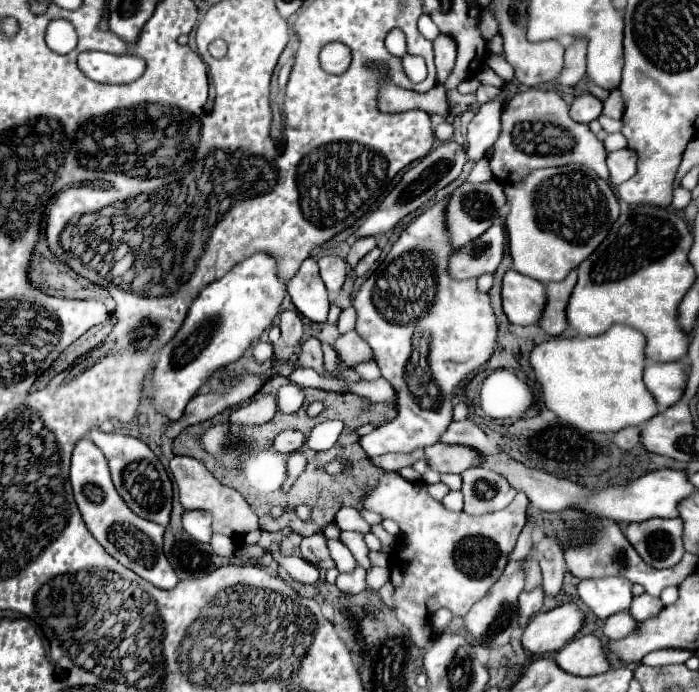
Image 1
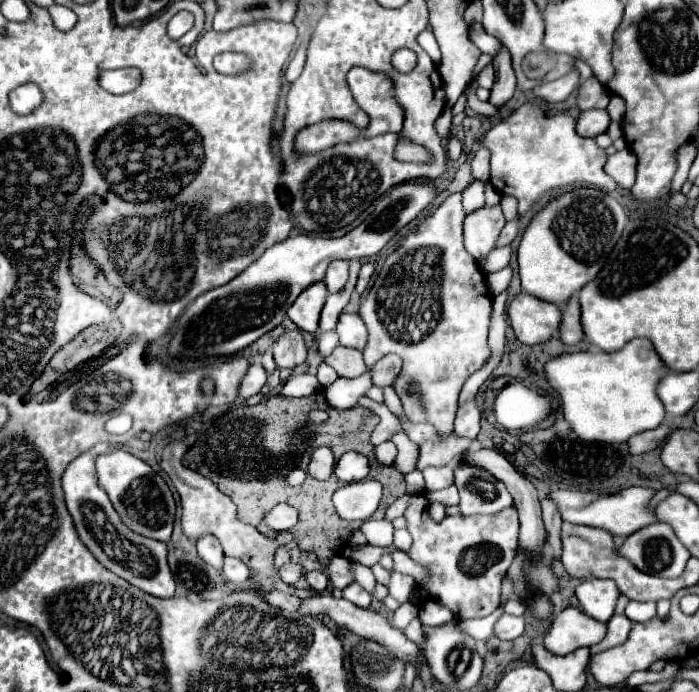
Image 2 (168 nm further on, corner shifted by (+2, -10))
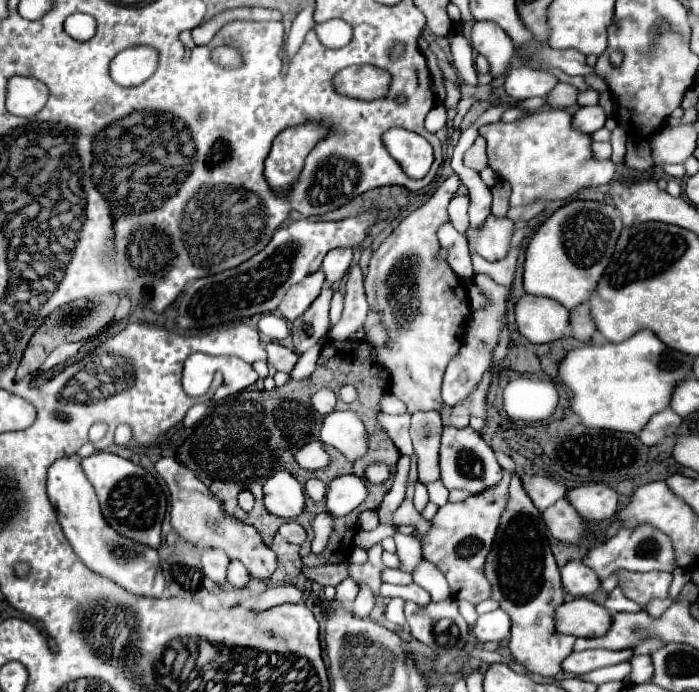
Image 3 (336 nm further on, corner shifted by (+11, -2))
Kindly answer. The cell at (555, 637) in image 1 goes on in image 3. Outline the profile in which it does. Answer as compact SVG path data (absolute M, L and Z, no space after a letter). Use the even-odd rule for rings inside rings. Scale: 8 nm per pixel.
M574 598L556 610L556 628L572 636L604 636L610 630L612 614L590 598Z

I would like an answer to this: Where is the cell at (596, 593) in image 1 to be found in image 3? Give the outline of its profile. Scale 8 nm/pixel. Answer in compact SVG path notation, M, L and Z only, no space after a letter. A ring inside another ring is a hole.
M570 560L560 568L562 574L562 586L568 594L572 594L574 598L580 596L592 596L598 588L600 582L594 574L592 568L584 566L580 560Z

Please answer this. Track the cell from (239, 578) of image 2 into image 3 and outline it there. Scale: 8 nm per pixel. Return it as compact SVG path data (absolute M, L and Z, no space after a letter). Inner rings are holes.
M232 560L228 566L228 582L236 588L244 588L250 582L250 574L244 570L244 566L240 566L240 562Z

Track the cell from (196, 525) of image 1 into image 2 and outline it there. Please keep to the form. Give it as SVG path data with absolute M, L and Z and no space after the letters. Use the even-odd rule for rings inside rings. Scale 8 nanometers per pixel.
M205 536L205 538L199 538L197 542L195 542L195 546L197 546L197 552L199 552L199 556L207 562L207 564L211 564L213 568L221 568L223 566L223 550L221 550L221 544L217 542L217 538L213 538L213 536Z

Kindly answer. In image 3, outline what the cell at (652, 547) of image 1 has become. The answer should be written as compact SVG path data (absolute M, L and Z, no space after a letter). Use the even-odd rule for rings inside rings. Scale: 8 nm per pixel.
M648 524L638 526L636 530L618 530L618 534L614 538L610 538L606 544L600 544L600 546L592 548L582 558L582 562L596 572L596 576L598 576L600 582L604 582L610 574L614 574L618 570L630 570L630 572L664 570L664 572L672 572L676 568L674 548L672 548L670 538L664 532L654 530Z

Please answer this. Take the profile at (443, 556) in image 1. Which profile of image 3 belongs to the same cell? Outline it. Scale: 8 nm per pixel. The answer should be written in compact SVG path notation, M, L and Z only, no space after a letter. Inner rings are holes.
M502 470L502 480L496 486L470 496L464 502L448 502L446 506L442 506L432 520L432 530L426 536L414 532L414 536L422 540L424 558L440 568L450 584L450 592L456 594L458 600L468 600L474 606L490 598L490 584L484 578L484 560L492 548L500 514L508 502L508 484L510 472Z

